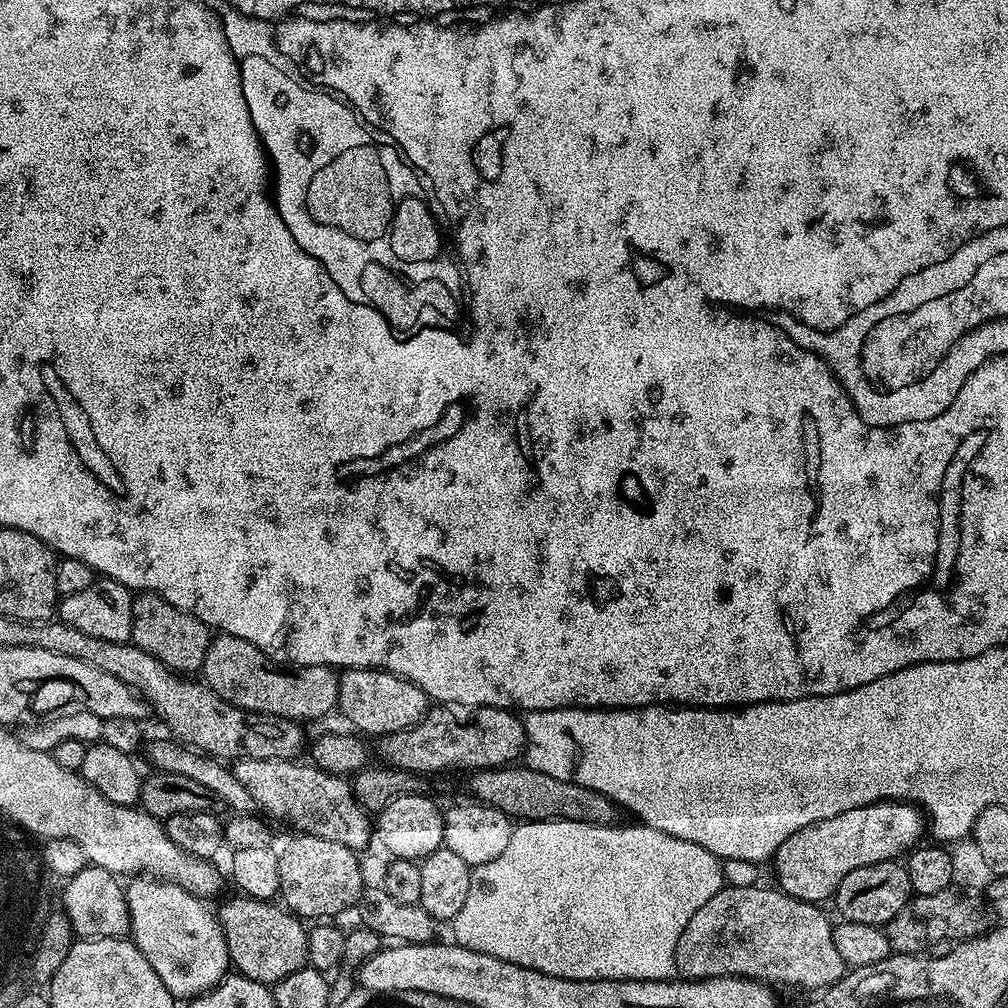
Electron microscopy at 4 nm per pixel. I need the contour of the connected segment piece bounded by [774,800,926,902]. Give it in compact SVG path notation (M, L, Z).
M880 800L870 806L858 806L858 810L846 810L846 814L838 814L834 818L826 818L822 822L814 822L810 826L802 826L782 846L778 846L774 857L776 864L776 880L780 891L796 900L824 902L824 899L835 897L836 887L850 874L850 870L858 870L862 866L870 866L878 862L896 860L912 851L921 843L920 835L926 832L926 817L915 804L906 804L902 800Z

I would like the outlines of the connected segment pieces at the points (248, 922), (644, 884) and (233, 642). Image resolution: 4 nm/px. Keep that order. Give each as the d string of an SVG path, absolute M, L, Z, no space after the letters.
M235 894L218 908L222 934L226 938L231 967L239 975L269 986L282 982L286 974L302 970L308 964L307 936L309 929L301 917L276 902L251 900Z
M530 820L513 827L506 850L490 862L482 862L472 868L470 890L462 910L451 920L451 939L466 950L478 950L478 954L490 954L542 974L567 980L670 980L677 975L676 947L686 922L714 898L725 887L724 869L720 857L694 842L674 838L662 830L648 828L642 823L631 822L625 828L615 824L591 824L590 822L570 822L569 820Z
M216 634L209 639L202 669L203 683L214 694L247 712L277 716L297 722L320 720L337 707L340 677L328 666L289 670L270 659L262 650L242 638Z

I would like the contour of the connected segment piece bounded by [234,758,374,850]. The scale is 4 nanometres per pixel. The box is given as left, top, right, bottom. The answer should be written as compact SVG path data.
M274 758L237 759L234 771L256 805L265 808L276 819L293 824L297 833L326 838L353 850L366 847L368 839L373 839L374 824L369 813L357 804L351 783L344 776L324 772L311 762L300 763Z

